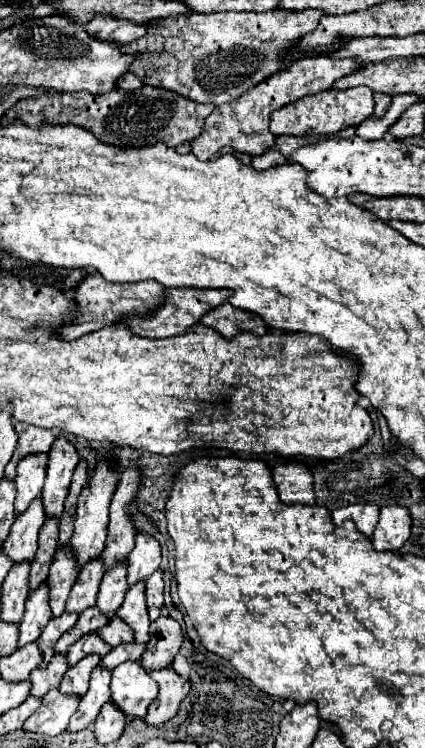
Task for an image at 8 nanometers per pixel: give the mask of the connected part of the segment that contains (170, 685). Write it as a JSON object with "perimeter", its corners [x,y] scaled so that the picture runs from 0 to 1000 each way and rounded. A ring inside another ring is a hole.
{"perimeter":[[[407,893],[355,896],[351,904],[374,914],[374,928],[355,939],[351,952],[346,952],[346,957],[336,963],[351,971],[374,971],[374,968],[384,968],[384,965],[416,957],[421,941],[445,928],[449,914],[445,914],[445,909],[426,906]]]}

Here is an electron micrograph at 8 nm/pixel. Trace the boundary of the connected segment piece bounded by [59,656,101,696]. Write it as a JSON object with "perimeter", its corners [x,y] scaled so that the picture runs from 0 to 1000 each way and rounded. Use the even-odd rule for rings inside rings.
{"perimeter":[[[200,877],[176,893],[158,896],[158,904],[148,906],[148,914],[139,917],[139,925],[148,928],[172,928],[172,930],[200,930],[209,922],[209,904],[214,896],[233,888],[233,877]]]}

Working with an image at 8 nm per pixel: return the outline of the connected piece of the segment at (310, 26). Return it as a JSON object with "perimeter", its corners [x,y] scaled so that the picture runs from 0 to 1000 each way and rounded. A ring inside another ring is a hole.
{"perimeter":[[[638,13],[638,16],[511,16],[511,19],[407,19],[393,24],[369,24],[355,32],[346,32],[341,48],[327,53],[285,61],[289,72],[318,72],[322,80],[308,86],[308,94],[336,112],[393,118],[426,128],[440,128],[459,136],[496,136],[506,142],[520,142],[529,136],[548,136],[562,131],[576,120],[595,118],[600,112],[619,110],[624,104],[642,102],[652,94],[675,91],[689,80],[689,61],[704,56],[704,51],[722,43],[736,43],[751,32],[751,24],[760,19],[741,13],[722,16],[666,16],[666,13]]]}

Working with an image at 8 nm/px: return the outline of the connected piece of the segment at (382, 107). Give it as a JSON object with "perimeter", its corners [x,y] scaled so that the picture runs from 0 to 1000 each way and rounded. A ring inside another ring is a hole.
{"perimeter":[[[882,126],[882,150],[878,150],[878,155],[896,158],[911,150],[915,139],[920,139],[920,131],[911,126]]]}

